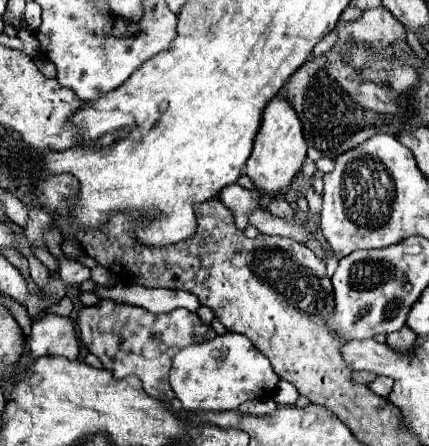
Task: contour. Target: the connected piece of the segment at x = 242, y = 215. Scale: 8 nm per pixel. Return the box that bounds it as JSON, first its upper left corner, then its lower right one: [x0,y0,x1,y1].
[220,184,260,230]

